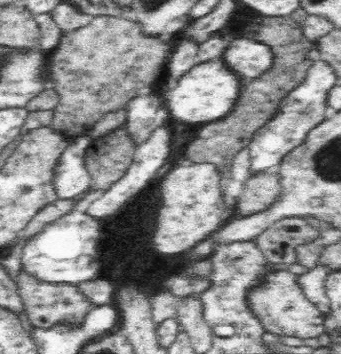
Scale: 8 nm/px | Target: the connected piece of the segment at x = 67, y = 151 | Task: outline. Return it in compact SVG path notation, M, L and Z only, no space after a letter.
M89 135L77 138L63 150L52 169L52 188L59 199L71 199L92 186L92 177L86 168L86 151L90 146Z

